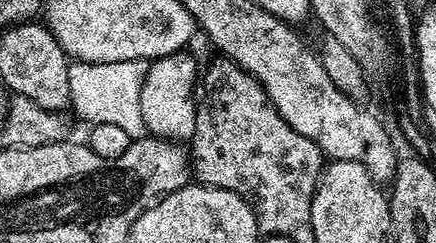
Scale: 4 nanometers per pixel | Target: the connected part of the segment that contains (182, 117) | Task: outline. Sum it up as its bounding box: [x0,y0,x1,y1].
[139,51,197,141]

